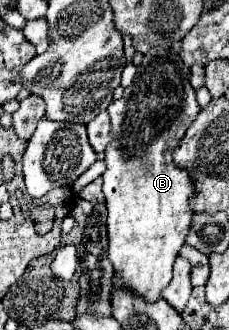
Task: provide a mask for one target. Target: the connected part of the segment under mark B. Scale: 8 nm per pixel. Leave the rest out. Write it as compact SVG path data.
M150 49L144 53L142 65L136 69L134 81L124 89L124 97L108 105L108 115L112 119L112 137L114 141L106 147L106 173L104 177L104 195L108 209L108 241L110 241L110 261L116 273L122 273L122 285L142 295L148 301L156 301L162 289L172 279L172 265L178 257L180 247L184 245L186 233L192 223L190 199L194 197L194 185L184 167L178 167L172 159L172 151L178 147L186 129L200 113L196 101L196 91L190 85L190 67L178 57L178 53L168 49Z

